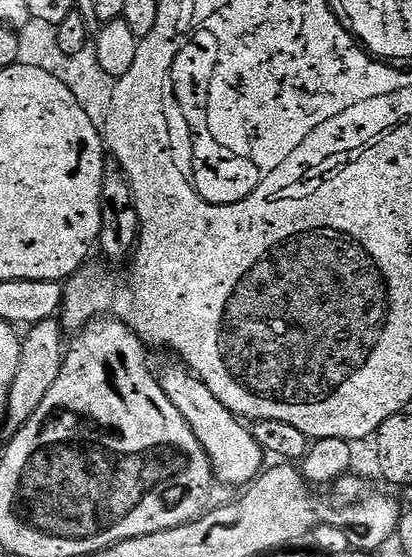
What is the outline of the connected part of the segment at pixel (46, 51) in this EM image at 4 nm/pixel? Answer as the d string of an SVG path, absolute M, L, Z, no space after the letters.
M29 17L26 24L19 26L18 35L17 64L41 68L42 71L49 72L60 82L65 83L71 94L81 104L83 111L89 116L90 121L97 128L102 129L106 123L107 112L110 111L116 78L108 75L99 66L95 44L89 43L82 51L68 54L57 45L56 26L43 21L43 19L34 19L33 17Z

